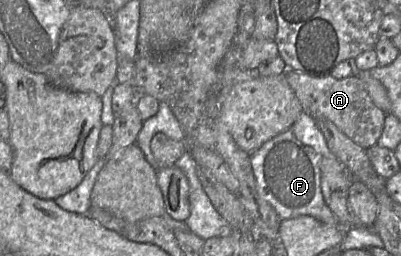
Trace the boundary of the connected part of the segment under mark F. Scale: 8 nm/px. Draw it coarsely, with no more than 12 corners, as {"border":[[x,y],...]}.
{"border":[[302,112],[251,154],[257,192],[282,221],[337,226],[321,163],[330,153]]}

